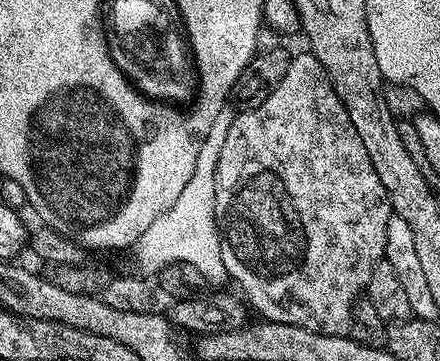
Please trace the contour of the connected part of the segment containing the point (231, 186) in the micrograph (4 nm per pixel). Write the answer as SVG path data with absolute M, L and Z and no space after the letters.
M302 50L299 56L291 55L288 71L284 73L284 78L280 78L280 86L276 86L276 90L272 90L272 94L268 94L268 98L264 98L260 106L247 112L238 112L231 119L228 138L224 138L224 150L220 150L220 162L216 166L214 181L214 224L218 227L220 238L220 258L224 258L227 277L242 287L241 295L248 301L249 307L253 311L255 308L262 320L300 326L309 332L319 332L321 336L347 335L350 331L350 312L354 309L354 301L365 293L366 284L385 257L386 224L392 213L384 182L380 182L376 170L372 170L372 162L360 143L360 138L356 138L356 130L352 130L352 122L337 94L332 90L326 71L309 51Z

